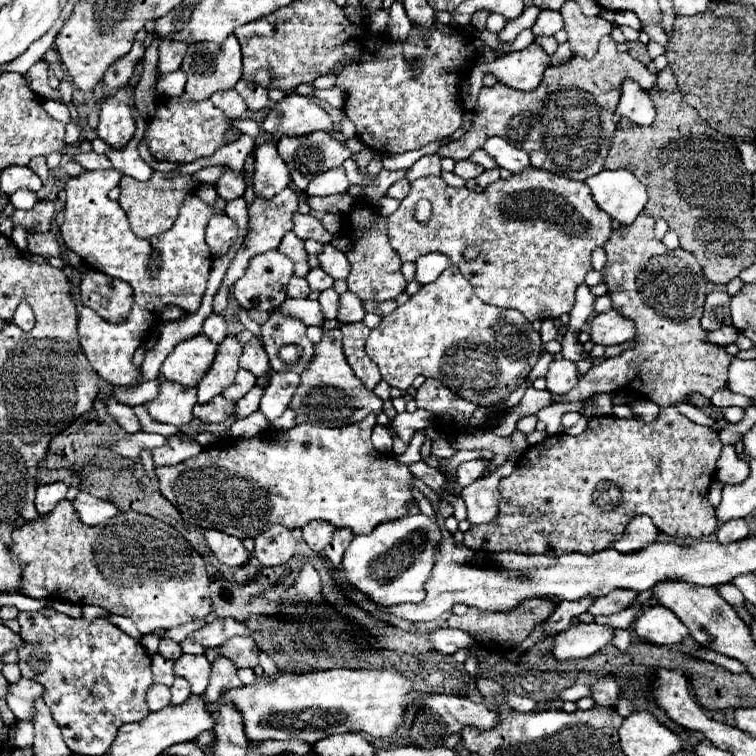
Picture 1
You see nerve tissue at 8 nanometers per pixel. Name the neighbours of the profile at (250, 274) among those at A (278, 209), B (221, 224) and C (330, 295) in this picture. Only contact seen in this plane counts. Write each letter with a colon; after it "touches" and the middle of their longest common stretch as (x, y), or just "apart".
A: touches (248, 266)
B: apart
C: apart

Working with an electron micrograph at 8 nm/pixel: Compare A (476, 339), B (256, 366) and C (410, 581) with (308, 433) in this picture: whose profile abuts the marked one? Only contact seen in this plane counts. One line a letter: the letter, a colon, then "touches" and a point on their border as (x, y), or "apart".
A: apart
B: apart
C: touches (387, 522)

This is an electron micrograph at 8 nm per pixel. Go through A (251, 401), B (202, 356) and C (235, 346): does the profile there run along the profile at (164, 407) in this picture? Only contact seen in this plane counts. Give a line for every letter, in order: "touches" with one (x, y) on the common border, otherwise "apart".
A: apart
B: touches (178, 383)
C: touches (197, 394)

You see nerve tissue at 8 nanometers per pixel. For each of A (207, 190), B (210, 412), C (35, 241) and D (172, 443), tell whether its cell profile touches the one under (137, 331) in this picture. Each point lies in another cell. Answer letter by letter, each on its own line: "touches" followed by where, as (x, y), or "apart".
A: touches (204, 201)
B: apart
C: touches (60, 239)
D: apart

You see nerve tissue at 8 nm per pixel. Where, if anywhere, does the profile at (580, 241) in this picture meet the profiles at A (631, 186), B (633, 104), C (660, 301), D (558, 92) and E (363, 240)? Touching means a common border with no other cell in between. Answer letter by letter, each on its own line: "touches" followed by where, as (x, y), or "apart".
A: touches (595, 201)
B: apart
C: touches (608, 238)
D: touches (556, 173)
E: touches (390, 242)

